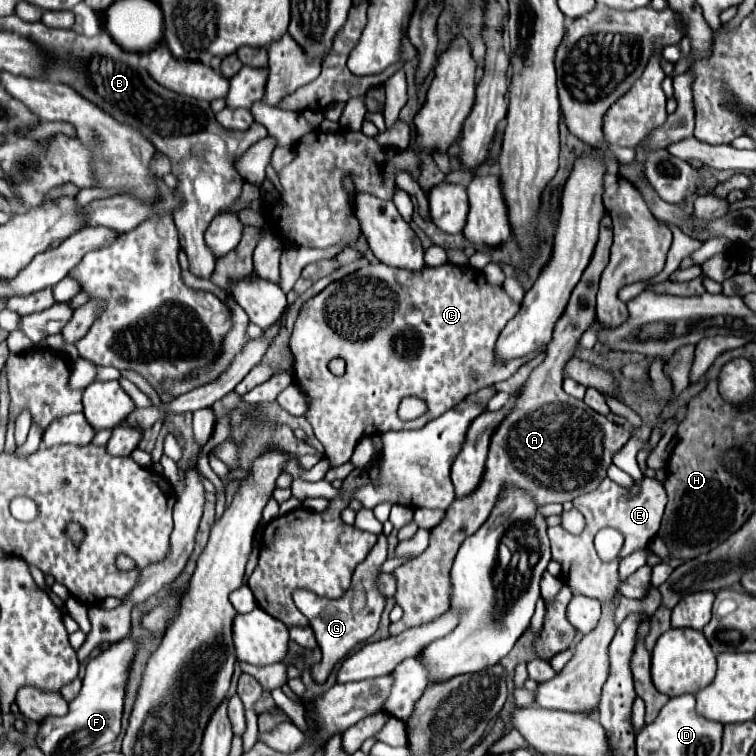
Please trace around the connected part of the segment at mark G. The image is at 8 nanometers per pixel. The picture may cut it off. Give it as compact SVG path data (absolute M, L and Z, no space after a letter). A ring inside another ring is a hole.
M380 533L378 535L378 543L372 547L368 557L356 567L350 589L336 601L330 601L330 599L324 599L324 597L316 597L314 593L302 591L302 589L294 593L294 603L302 611L302 615L308 619L308 623L310 623L314 635L316 635L316 641L318 641L318 645L322 649L322 661L312 667L314 681L324 683L328 673L332 671L334 663L338 663L354 645L366 641L378 629L380 615L382 615L382 609L384 609L384 597L376 591L374 579L380 575L380 565L386 561L386 555L388 555L386 549L388 549L386 537ZM356 599L364 599L364 603L362 603L364 607L360 611L352 611L352 603Z

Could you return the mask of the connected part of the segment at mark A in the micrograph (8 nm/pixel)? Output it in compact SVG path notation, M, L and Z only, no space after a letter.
M606 213L600 221L600 237L586 267L580 283L570 295L564 317L556 323L552 345L546 349L546 359L538 365L528 381L522 385L514 409L508 417L496 427L490 439L490 453L486 459L486 469L480 485L464 497L456 497L446 509L444 519L430 531L428 549L408 563L394 569L396 577L396 603L404 609L400 621L390 623L390 635L400 635L406 629L420 627L434 621L448 611L448 593L450 593L450 567L458 553L458 547L466 537L476 533L484 521L490 517L500 491L506 485L528 491L536 505L546 503L564 503L572 501L582 493L590 493L606 477L606 469L612 463L612 455L620 451L630 439L630 431L622 425L612 423L608 417L590 409L584 401L570 397L562 389L564 367L572 359L574 347L578 345L580 335L596 319L594 303L598 293L598 283L604 267L608 265L608 255L612 247L612 219Z

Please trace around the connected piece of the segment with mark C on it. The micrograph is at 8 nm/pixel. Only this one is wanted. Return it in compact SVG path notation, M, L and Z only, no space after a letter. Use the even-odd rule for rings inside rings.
M374 263L330 283L324 291L308 299L296 317L290 349L294 355L296 383L308 399L308 411L304 417L312 425L316 439L324 445L326 459L330 459L332 467L346 463L360 439L386 433L390 429L420 429L428 419L440 417L458 405L466 395L514 375L516 369L532 357L524 357L524 361L498 363L494 357L494 343L516 311L518 305L508 299L502 287L492 289L482 271L452 263L424 267L420 271L394 269L386 263ZM332 357L342 357L346 361L346 373L342 377L334 377L328 371L328 361ZM404 397L418 397L426 401L428 411L418 419L402 421L398 417L398 405Z

